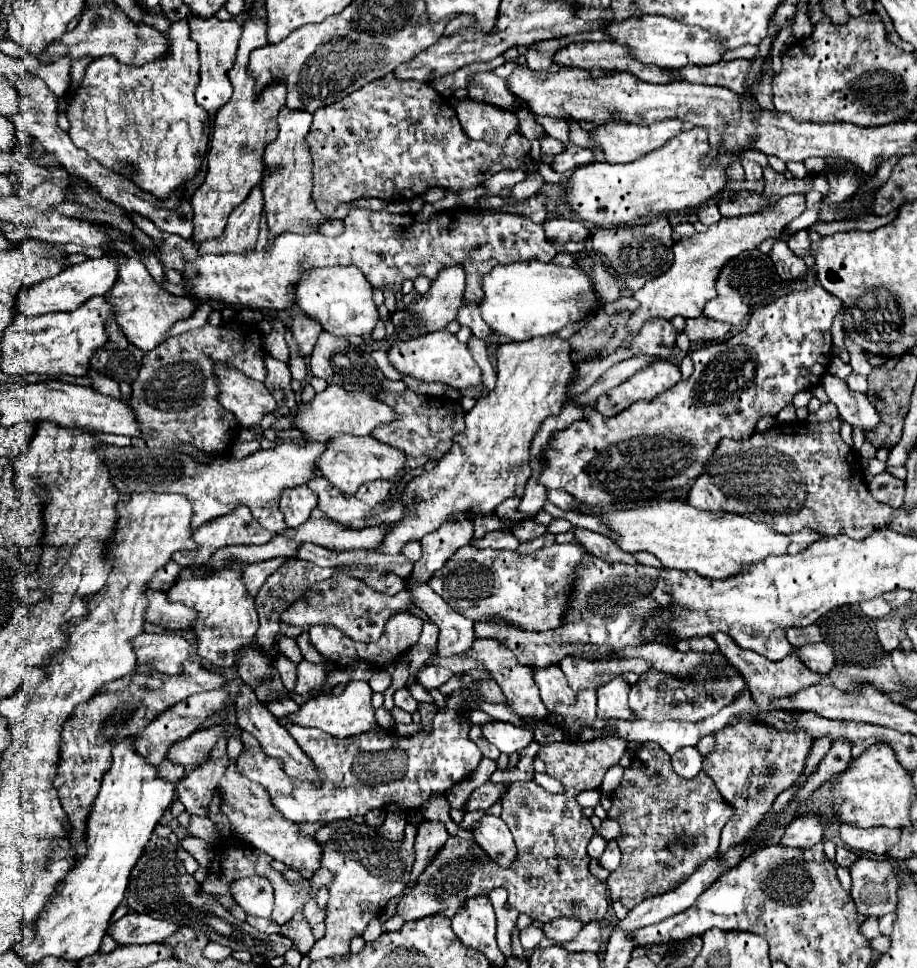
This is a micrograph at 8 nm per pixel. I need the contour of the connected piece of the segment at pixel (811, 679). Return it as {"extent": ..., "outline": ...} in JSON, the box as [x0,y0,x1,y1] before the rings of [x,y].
{"extent":[710,632,820,712],"outline":[[[718,632],[718,634],[712,634],[710,638],[716,640],[718,650],[730,660],[730,664],[740,670],[740,674],[742,674],[744,680],[746,680],[746,686],[750,686],[750,692],[752,692],[752,698],[754,698],[756,706],[758,706],[762,712],[778,710],[778,708],[774,708],[774,706],[770,704],[770,698],[772,698],[772,696],[790,696],[790,694],[798,692],[798,690],[802,690],[802,688],[806,688],[806,686],[812,686],[812,684],[816,684],[816,682],[820,680],[818,674],[810,672],[810,670],[804,666],[804,662],[798,658],[798,654],[790,654],[790,656],[786,656],[784,660],[772,662],[772,660],[768,660],[768,658],[752,652],[752,650],[742,650],[740,646],[736,646],[736,642],[734,642],[728,634]]]}

